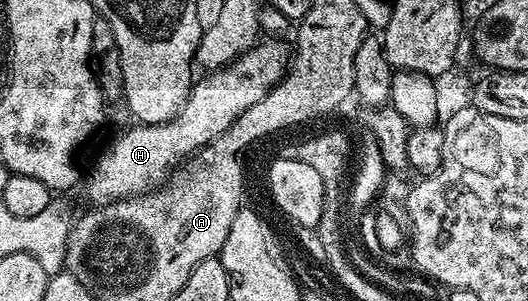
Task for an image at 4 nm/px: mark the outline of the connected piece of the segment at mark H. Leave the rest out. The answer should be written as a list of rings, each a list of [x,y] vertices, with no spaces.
[[[278,37],[259,38],[229,67],[207,74],[207,79],[199,83],[197,80],[175,119],[166,123],[133,125],[119,139],[112,140],[106,152],[95,161],[90,180],[86,183],[86,195],[91,204],[115,203],[117,199],[129,199],[131,195],[149,192],[159,175],[164,174],[166,167],[172,166],[181,155],[193,155],[228,130],[247,109],[269,95],[271,89],[284,78],[292,51],[282,42]]]

